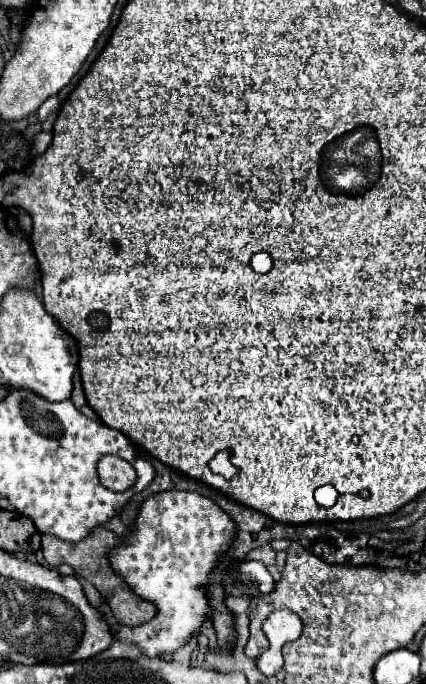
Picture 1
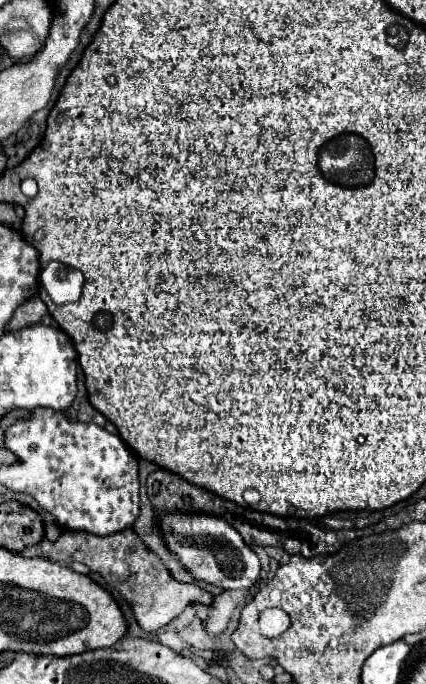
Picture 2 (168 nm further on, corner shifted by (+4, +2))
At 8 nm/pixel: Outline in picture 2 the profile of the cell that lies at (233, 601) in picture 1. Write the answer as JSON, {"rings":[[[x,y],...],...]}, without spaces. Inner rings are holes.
{"rings":[[[127,528],[125,532],[115,532],[113,536],[63,530],[61,536],[54,542],[45,540],[45,558],[63,566],[69,566],[71,562],[83,562],[93,572],[99,572],[105,578],[105,582],[115,590],[119,590],[119,594],[131,604],[139,626],[147,632],[157,632],[159,628],[169,624],[191,602],[205,606],[213,602],[213,596],[201,590],[199,586],[175,582],[169,570],[163,566],[163,562],[143,544],[143,540],[135,534],[133,528]],[[119,562],[121,566],[117,566]],[[119,568],[127,568],[127,570],[121,572]]]}

